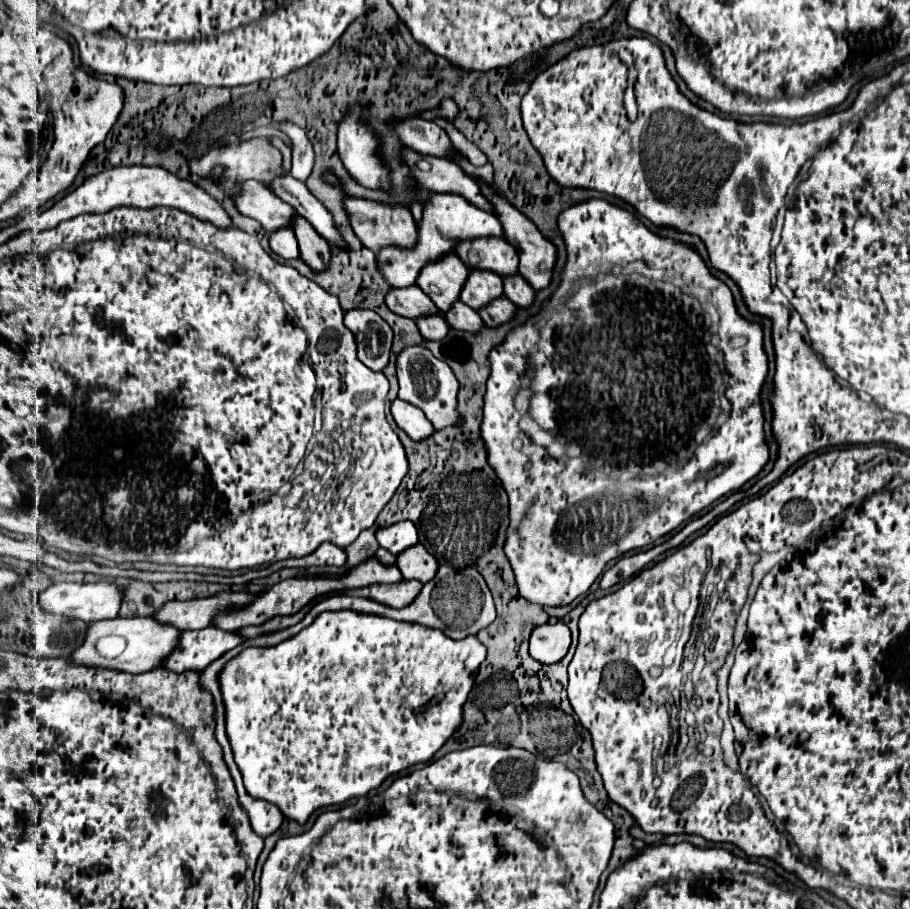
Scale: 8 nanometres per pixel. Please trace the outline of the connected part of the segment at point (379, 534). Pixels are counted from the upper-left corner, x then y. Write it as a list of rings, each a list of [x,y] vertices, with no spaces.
[[[396,522],[386,528],[376,530],[376,540],[382,548],[386,548],[392,554],[400,554],[404,548],[418,542],[416,526],[412,522]]]

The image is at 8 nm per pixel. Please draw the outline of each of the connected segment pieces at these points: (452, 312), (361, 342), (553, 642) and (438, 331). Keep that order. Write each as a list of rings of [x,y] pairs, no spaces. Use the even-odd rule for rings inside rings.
[[[456,300],[448,312],[444,312],[448,324],[452,328],[460,328],[460,330],[468,330],[468,332],[476,332],[476,328],[480,328],[480,324],[484,324],[478,316],[476,310],[472,310],[468,304],[464,304],[462,300]]]
[[[352,308],[344,314],[344,324],[352,330],[358,344],[358,358],[372,370],[382,370],[388,364],[390,358],[390,346],[392,346],[392,328],[386,320],[382,320],[374,310],[368,308]]]
[[[558,620],[556,624],[542,624],[532,630],[530,654],[542,664],[554,664],[566,656],[570,648],[570,630]]]
[[[442,314],[420,316],[420,318],[416,318],[416,326],[426,340],[442,340],[450,328]]]

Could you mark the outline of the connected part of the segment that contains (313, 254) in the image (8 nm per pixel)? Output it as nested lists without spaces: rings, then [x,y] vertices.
[[[300,214],[292,216],[292,230],[296,234],[298,240],[298,248],[300,248],[300,256],[304,258],[304,262],[308,262],[308,266],[312,270],[324,270],[328,268],[328,260],[330,260],[330,246],[328,242],[312,228],[312,224],[308,224],[308,220]]]

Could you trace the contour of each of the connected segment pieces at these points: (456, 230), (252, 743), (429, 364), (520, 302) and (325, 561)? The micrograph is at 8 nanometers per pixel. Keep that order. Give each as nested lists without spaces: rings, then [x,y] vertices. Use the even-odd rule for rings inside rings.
[[[428,192],[428,198],[424,202],[424,212],[418,228],[418,240],[412,248],[400,248],[400,246],[384,246],[376,254],[376,266],[384,280],[388,284],[400,288],[416,284],[416,272],[428,264],[428,260],[436,260],[436,256],[442,256],[444,252],[452,252],[460,240],[468,238],[480,238],[480,236],[502,236],[502,226],[498,218],[486,210],[480,210],[478,206],[470,204],[466,198],[456,194],[438,194]]]
[[[338,610],[338,612],[322,612],[314,618],[310,626],[300,630],[296,636],[268,648],[246,648],[238,656],[234,656],[218,674],[218,684],[224,700],[224,716],[226,716],[226,736],[234,752],[234,762],[242,772],[244,786],[252,798],[260,798],[266,802],[272,802],[280,808],[284,818],[296,820],[298,824],[304,824],[308,816],[326,806],[340,806],[350,798],[366,796],[370,790],[380,788],[380,784],[400,770],[406,770],[408,766],[428,762],[436,750],[444,746],[444,742],[460,728],[464,720],[464,704],[468,700],[468,694],[474,686],[474,680],[478,676],[478,668],[486,658],[486,648],[476,636],[466,636],[462,640],[454,640],[446,636],[438,628],[428,628],[418,622],[398,622],[386,616],[376,614],[364,614],[354,610]]]
[[[410,344],[402,348],[402,352],[396,356],[396,370],[400,382],[400,392],[398,392],[400,400],[418,406],[434,424],[434,428],[444,428],[458,422],[458,412],[456,412],[458,380],[452,368],[444,360],[438,360],[424,344]]]
[[[520,274],[504,276],[502,282],[504,282],[504,296],[508,296],[508,300],[512,300],[516,306],[530,306],[532,304],[534,290]]]
[[[320,544],[316,552],[302,558],[276,562],[274,568],[280,570],[280,568],[308,568],[308,566],[342,566],[344,562],[346,562],[346,554],[342,552],[342,548],[336,548],[334,544]]]

